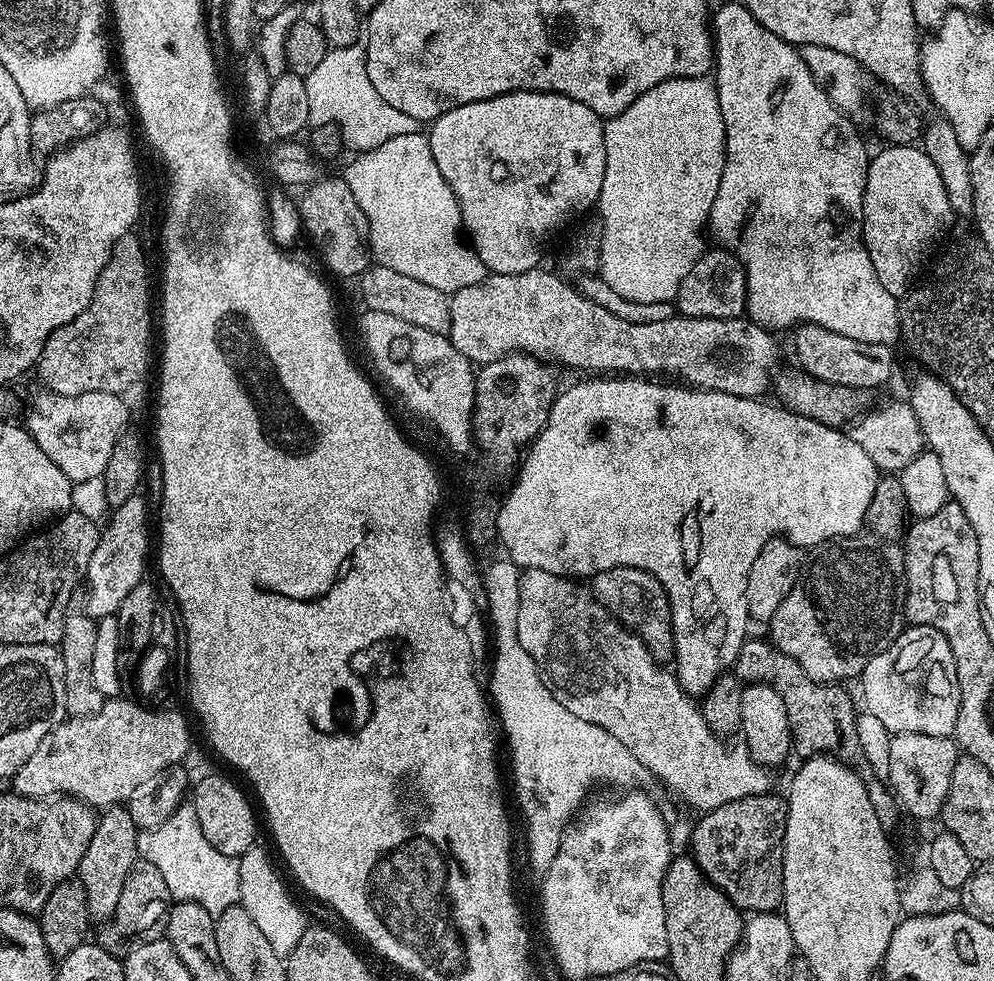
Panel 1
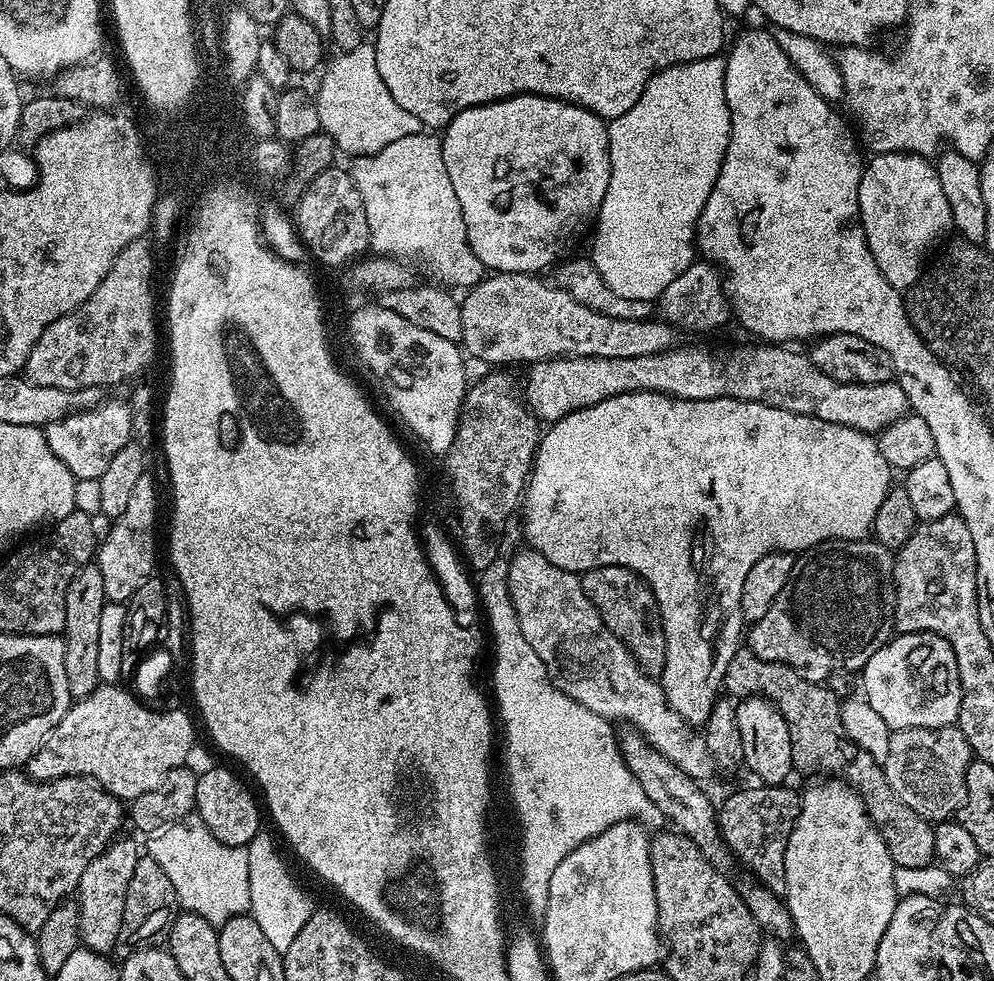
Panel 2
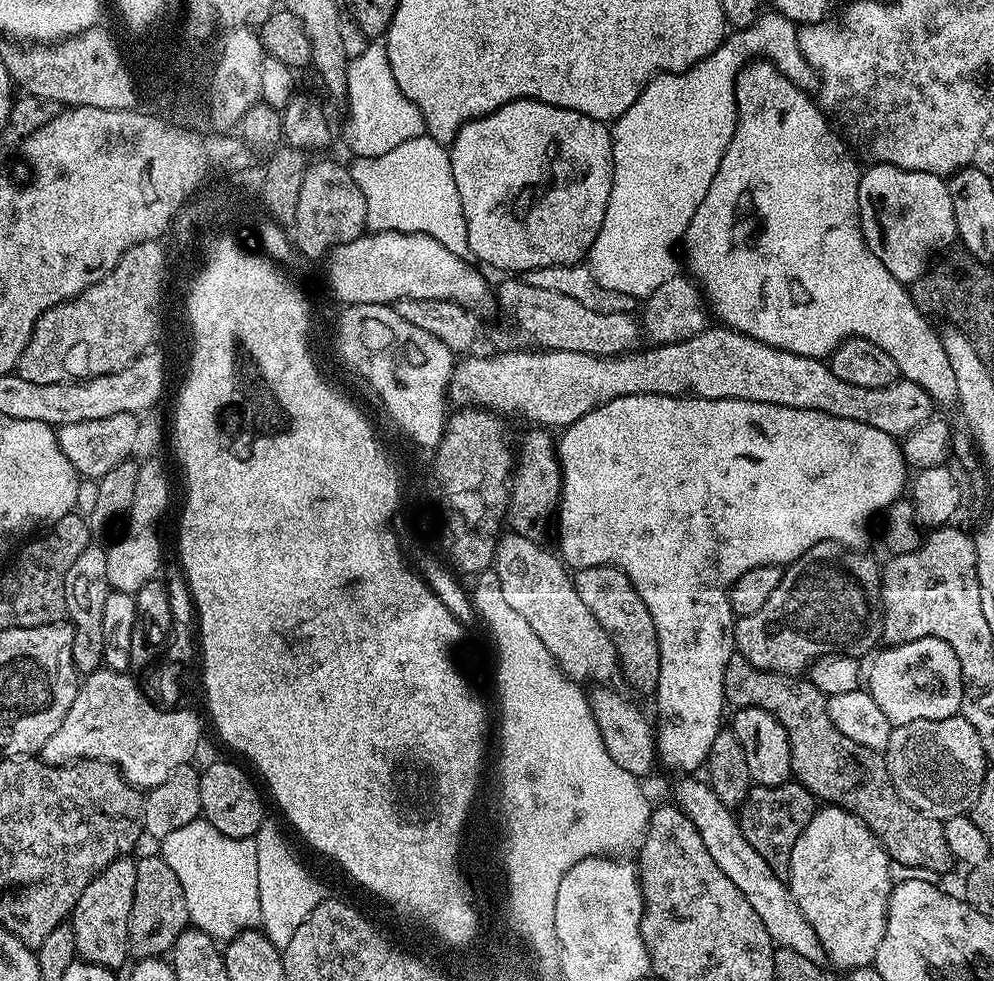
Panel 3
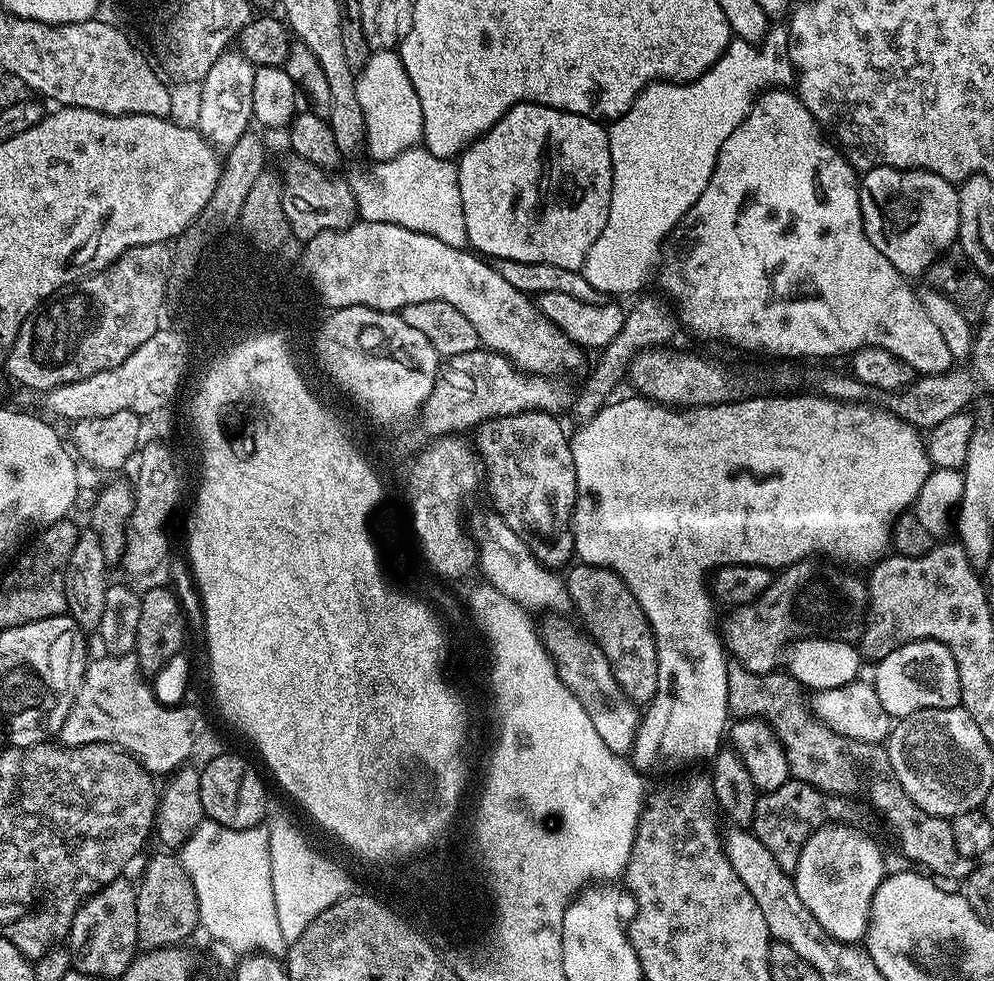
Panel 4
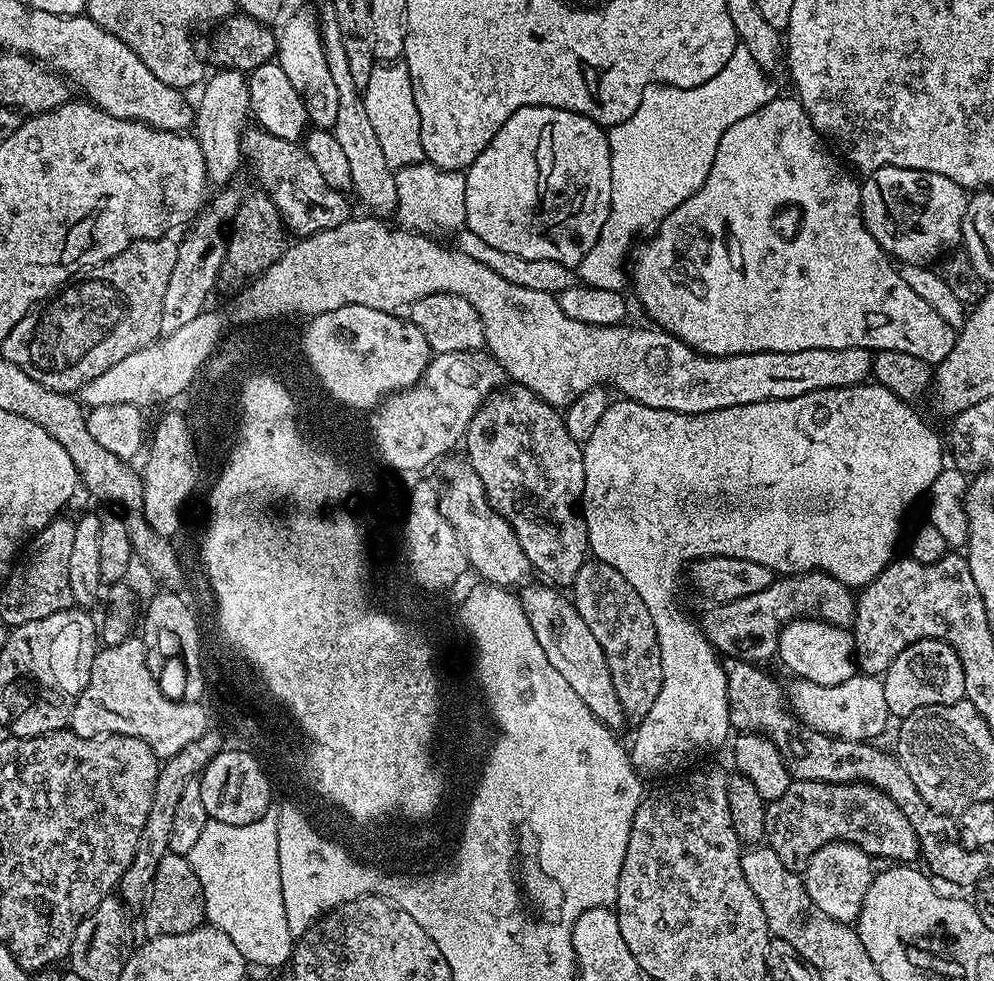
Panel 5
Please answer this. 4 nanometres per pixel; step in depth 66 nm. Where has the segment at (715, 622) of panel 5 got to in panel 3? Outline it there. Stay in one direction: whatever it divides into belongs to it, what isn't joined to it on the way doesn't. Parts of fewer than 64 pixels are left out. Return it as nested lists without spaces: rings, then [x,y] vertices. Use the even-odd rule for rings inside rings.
[[[823,540],[806,554],[784,568],[782,582],[778,582],[774,594],[755,614],[739,617],[734,624],[734,648],[754,666],[767,672],[784,672],[788,676],[798,676],[809,671],[813,660],[821,656],[839,654],[853,658],[864,658],[881,643],[880,603],[881,565],[864,550],[849,550],[832,540]]]

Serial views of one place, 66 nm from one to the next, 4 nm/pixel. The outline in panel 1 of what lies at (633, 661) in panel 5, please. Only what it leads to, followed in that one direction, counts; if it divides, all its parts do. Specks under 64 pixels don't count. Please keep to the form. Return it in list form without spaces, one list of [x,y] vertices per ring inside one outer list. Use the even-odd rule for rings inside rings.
[[[611,568],[591,577],[590,591],[607,612],[612,613],[650,650],[657,664],[664,666],[675,657],[672,602],[658,578],[637,568]]]

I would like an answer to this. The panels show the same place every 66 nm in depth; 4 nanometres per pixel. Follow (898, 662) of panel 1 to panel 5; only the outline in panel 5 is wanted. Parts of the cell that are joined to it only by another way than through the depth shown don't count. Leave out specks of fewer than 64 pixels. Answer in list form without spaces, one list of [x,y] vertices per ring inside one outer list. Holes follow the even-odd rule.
[[[921,640],[918,646],[904,648],[894,662],[882,674],[886,690],[886,706],[893,717],[901,718],[920,706],[942,706],[965,699],[966,678],[962,674],[962,662],[958,654],[945,640]]]

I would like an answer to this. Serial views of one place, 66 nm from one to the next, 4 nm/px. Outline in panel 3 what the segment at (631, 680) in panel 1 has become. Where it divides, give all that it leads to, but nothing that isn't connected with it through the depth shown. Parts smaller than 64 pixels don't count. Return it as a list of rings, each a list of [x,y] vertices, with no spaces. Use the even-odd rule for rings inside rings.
[[[520,535],[499,537],[494,570],[502,586],[502,595],[515,612],[526,618],[530,630],[542,640],[542,646],[546,646],[569,680],[611,681],[608,679],[618,672],[614,642],[610,642],[598,618],[586,610],[586,602],[582,602],[578,595],[573,573],[555,551],[547,552],[543,546],[543,543]]]

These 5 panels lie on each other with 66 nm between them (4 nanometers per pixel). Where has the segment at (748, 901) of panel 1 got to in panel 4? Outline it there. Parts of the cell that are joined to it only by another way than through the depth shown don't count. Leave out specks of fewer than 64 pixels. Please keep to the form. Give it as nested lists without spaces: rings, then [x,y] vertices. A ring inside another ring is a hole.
[[[789,778],[778,790],[757,795],[754,818],[750,825],[753,836],[774,854],[774,862],[782,866],[786,873],[795,873],[802,846],[810,838],[810,834],[830,818],[840,818],[848,808],[849,801],[842,796],[829,796],[827,792],[819,792],[814,786],[803,784],[800,780]]]

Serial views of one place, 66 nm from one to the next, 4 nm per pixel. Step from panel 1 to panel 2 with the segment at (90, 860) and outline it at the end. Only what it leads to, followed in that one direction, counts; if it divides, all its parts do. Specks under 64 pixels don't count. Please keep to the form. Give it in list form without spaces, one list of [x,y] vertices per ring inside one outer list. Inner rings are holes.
[[[113,839],[108,847],[102,850],[82,870],[82,878],[78,882],[74,899],[80,908],[80,943],[91,952],[108,954],[115,949],[118,930],[122,930],[122,909],[126,906],[126,890],[130,886],[130,878],[134,874],[134,866],[138,866],[141,853],[136,852],[136,844],[132,840]]]

